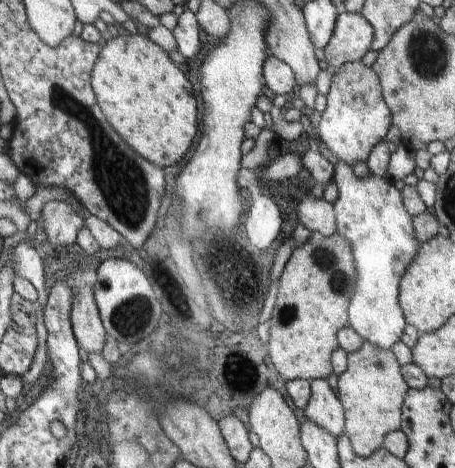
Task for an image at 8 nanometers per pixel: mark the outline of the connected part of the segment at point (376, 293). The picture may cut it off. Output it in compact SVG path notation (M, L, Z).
M344 162L334 166L334 178L338 186L338 200L334 202L336 234L346 238L352 246L356 264L356 284L348 306L348 328L352 328L364 342L370 342L376 350L390 350L406 328L406 320L398 306L398 284L406 266L420 250L420 242L414 238L412 216L402 204L402 194L394 188L390 178L356 178L352 168Z

